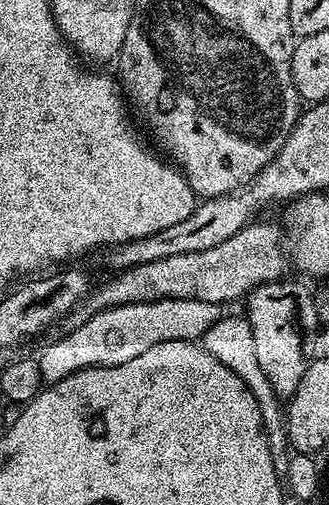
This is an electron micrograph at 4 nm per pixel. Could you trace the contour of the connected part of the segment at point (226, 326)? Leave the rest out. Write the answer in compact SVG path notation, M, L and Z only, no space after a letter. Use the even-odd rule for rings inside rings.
M240 315L238 317L221 316L203 335L202 345L206 348L206 351L216 356L222 364L232 369L249 386L249 391L256 397L258 408L261 409L262 428L268 441L272 469L275 470L278 483L284 485L288 479L289 462L294 450L290 446L283 404L280 405L280 397L272 389L271 382L268 381L264 369L260 368L260 361L256 358L256 345L252 339L250 323Z

